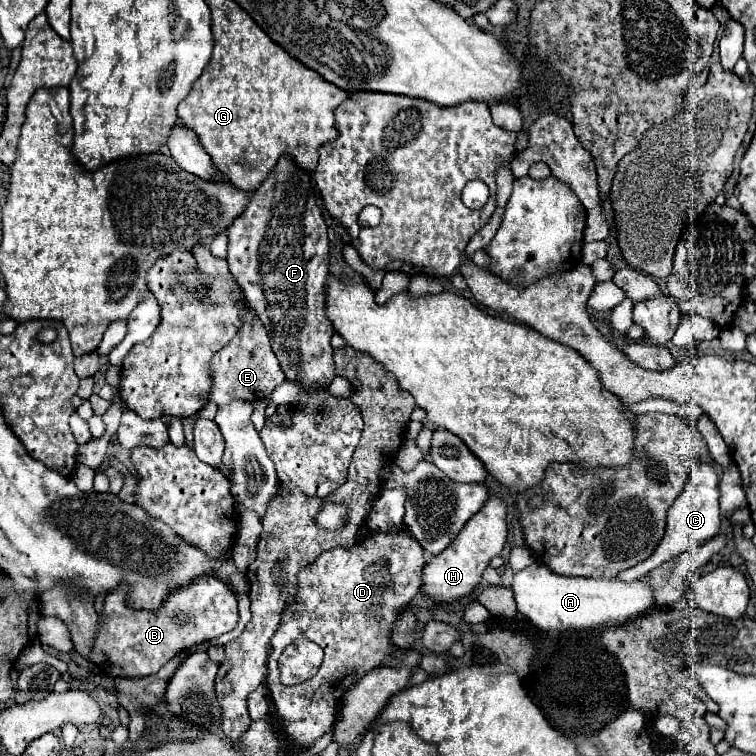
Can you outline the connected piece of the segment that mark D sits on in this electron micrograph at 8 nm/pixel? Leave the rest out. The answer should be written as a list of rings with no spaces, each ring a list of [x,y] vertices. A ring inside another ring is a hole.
[[[403,525],[401,531],[373,533],[351,549],[329,549],[299,573],[295,603],[285,611],[267,657],[267,687],[271,687],[275,713],[279,713],[285,735],[297,747],[311,747],[327,733],[337,719],[343,693],[365,673],[383,665],[387,653],[393,649],[393,621],[419,591],[423,567],[423,549],[409,535],[409,527]],[[301,635],[323,647],[325,657],[313,679],[285,687],[279,683],[277,659],[287,643]]]

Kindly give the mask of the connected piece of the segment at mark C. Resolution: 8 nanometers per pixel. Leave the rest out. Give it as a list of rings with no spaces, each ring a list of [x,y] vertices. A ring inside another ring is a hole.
[[[703,461],[697,465],[695,471],[689,473],[685,487],[681,489],[679,497],[671,505],[671,509],[667,511],[667,531],[665,531],[665,537],[661,539],[661,545],[655,549],[655,553],[649,559],[641,561],[639,565],[635,565],[631,569],[621,571],[617,577],[623,581],[639,579],[641,575],[647,575],[651,569],[659,567],[661,563],[665,563],[685,551],[691,551],[693,547],[699,547],[703,541],[717,535],[719,523],[721,523],[719,515],[721,515],[721,511],[719,511],[719,469],[713,461],[711,463]]]

